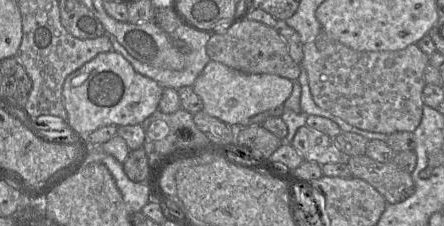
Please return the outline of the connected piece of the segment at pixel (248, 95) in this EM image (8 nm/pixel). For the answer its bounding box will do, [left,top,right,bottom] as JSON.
[192,60,293,126]

